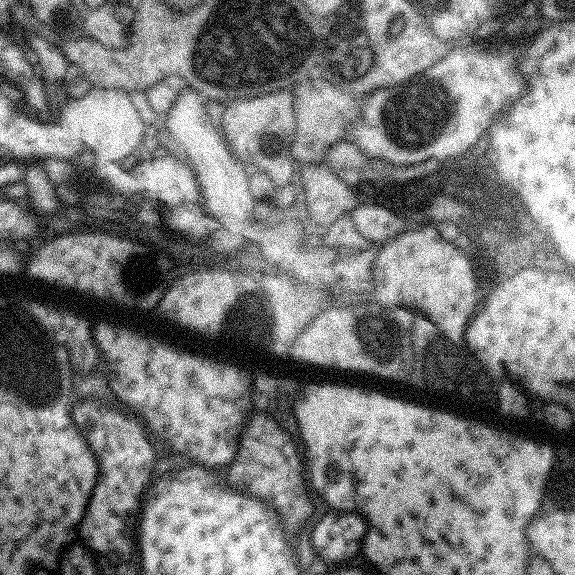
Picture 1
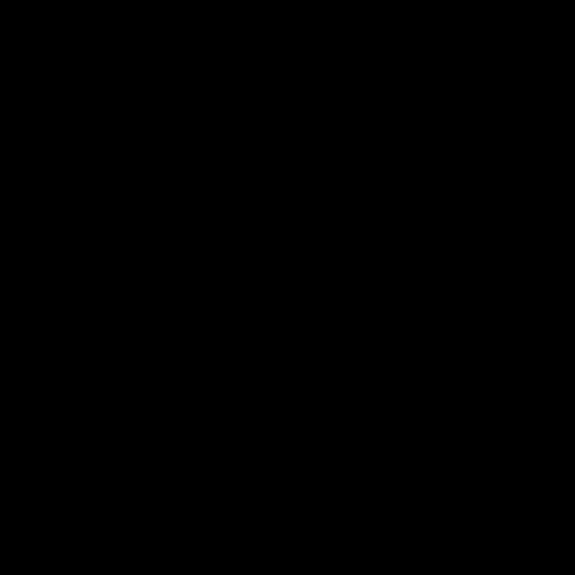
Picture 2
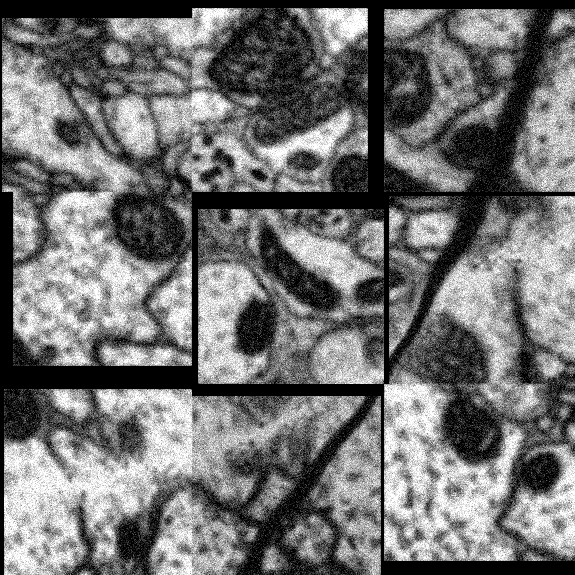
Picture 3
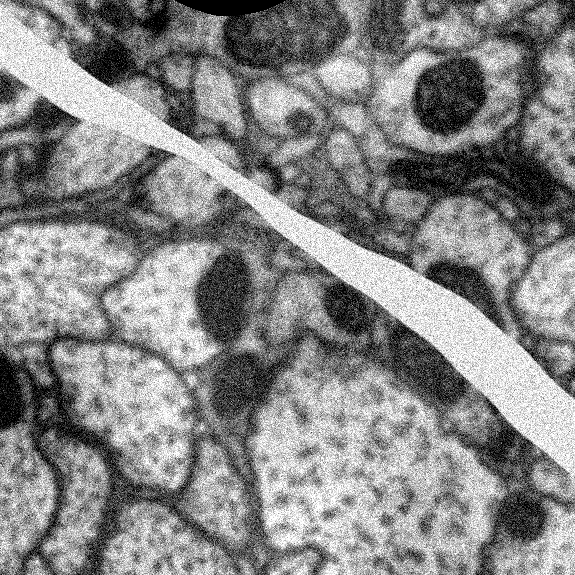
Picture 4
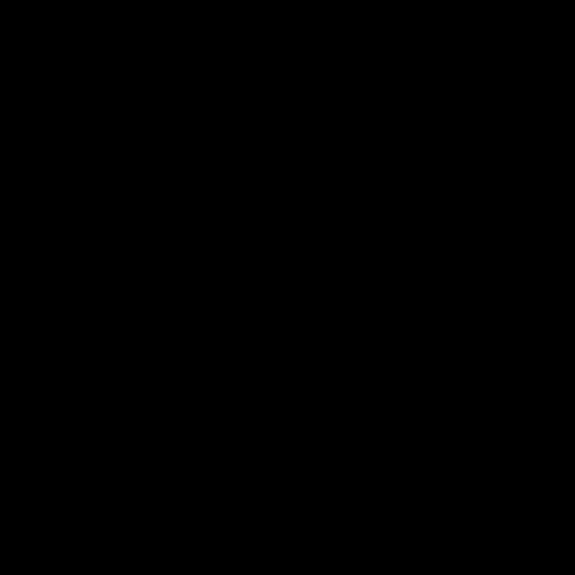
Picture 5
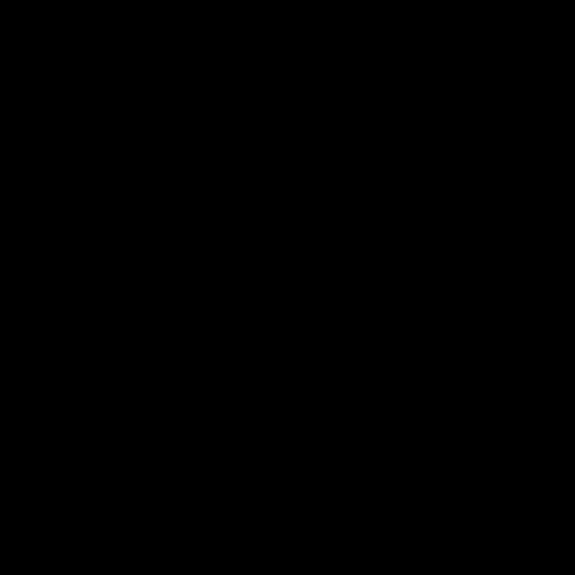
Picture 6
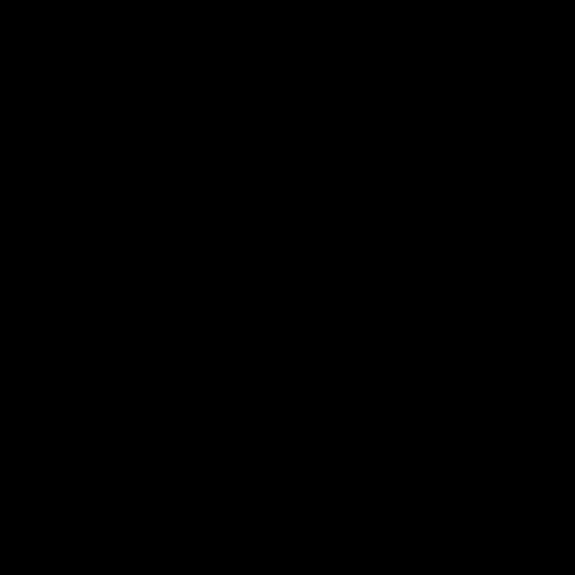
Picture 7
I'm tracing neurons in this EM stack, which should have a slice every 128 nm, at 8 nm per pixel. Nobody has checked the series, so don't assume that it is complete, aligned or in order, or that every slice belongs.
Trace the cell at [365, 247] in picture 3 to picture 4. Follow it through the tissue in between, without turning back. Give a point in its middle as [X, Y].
[345, 155]

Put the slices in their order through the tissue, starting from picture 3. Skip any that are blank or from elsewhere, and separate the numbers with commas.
3, 1, 4

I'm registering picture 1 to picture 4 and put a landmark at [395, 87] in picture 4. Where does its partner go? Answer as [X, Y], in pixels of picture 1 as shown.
[357, 105]

